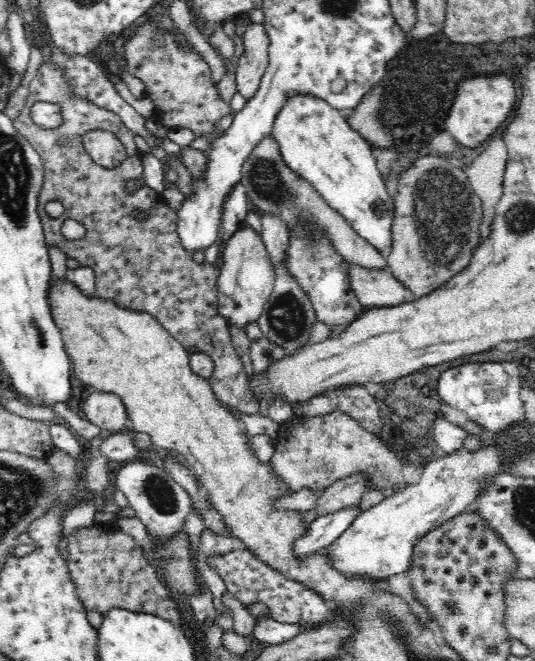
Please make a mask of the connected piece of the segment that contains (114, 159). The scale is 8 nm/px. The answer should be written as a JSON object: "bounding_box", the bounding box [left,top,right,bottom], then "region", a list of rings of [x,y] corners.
{"bounding_box":[83,130,127,168],"region":[[[93,130],[83,137],[83,148],[91,160],[100,166],[114,168],[126,160],[127,152],[124,145],[114,135],[106,130]]]}

